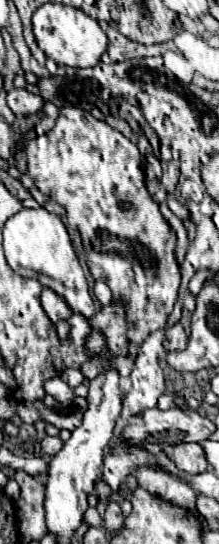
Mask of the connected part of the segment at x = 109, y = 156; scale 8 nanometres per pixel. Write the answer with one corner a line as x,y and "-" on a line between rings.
62,107
62,109
60,109
60,117
58,117
54,129
52,129
50,133
30,140
26,145
25,153
26,157
28,157
28,175
34,179
36,187
38,187
44,195
48,195
48,197
54,199
56,203
60,203
60,205
66,209
66,213
68,213
68,223
70,223
70,225
76,225
82,243
84,243
84,251
86,251
86,257
88,257
88,269
90,269
92,277
94,277
96,281
98,281
98,279
106,281
106,285
110,287
114,299
126,299
126,301
128,301
126,319
130,321
130,327
128,327
128,337
130,337
130,341
132,341
132,343
142,343
152,331
164,329
164,327
166,327
166,319
168,319
168,315
172,313
172,305
174,305
174,301
176,301
176,297
178,297
180,271
178,271
178,263
176,263
176,251
174,251
174,247
170,247
170,239
168,239
168,237
170,237
170,227
168,227
166,219
162,217
162,213
158,211
158,203
150,197
150,193
148,193
148,189
146,189
145,174
144,171
142,171
142,157
140,157
138,147
136,147
130,139
126,139
122,133
118,133
116,129
112,129
106,121
94,119
88,111
78,109
78,107

